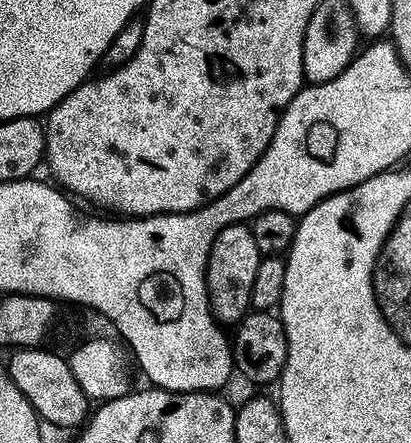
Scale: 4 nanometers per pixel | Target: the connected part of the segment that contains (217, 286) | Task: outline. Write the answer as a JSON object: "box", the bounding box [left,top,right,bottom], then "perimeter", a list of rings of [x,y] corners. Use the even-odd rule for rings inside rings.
{"box":[204,224,261,325],"perimeter":[[[230,224],[226,230],[218,234],[214,246],[208,255],[208,270],[204,273],[208,283],[208,302],[212,306],[212,315],[217,321],[225,325],[235,325],[244,319],[252,303],[252,287],[254,286],[254,274],[258,274],[258,266],[261,262],[261,254],[252,237],[251,227],[244,224]]]}

